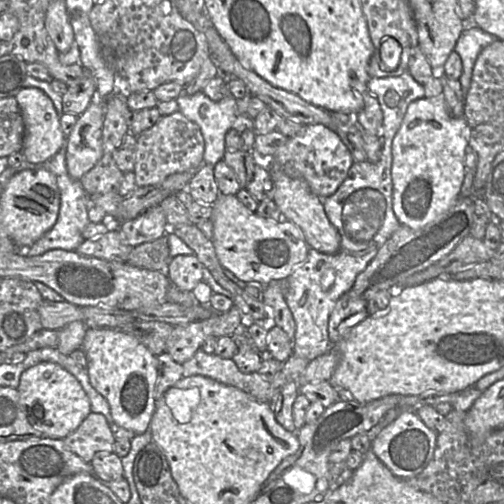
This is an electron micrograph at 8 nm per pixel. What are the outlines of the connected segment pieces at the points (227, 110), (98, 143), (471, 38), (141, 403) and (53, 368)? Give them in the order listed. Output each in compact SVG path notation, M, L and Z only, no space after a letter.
M228 87L226 95L218 102L212 101L202 91L193 95L181 94L176 98L176 101L178 111L196 123L201 130L205 143L204 164L214 166L223 159L226 151L225 136L230 129L235 129L241 133L246 129L254 128L253 119L247 114L240 114L237 111L237 99L229 92Z
M96 97L91 101L87 109L78 116L66 139L67 171L69 176L75 180L80 180L103 156L104 100Z
M476 26L470 29L464 29L457 41L454 50L456 53L458 52L462 60L463 71L459 81L464 94L464 104L466 94L471 85L476 59L481 50L496 39L497 38L494 35L489 34Z
M88 328L81 349L86 356L90 384L107 400L114 423L136 435L144 433L149 428L155 409L157 356L133 335L112 328Z
M40 362L25 370L17 388L20 405L30 424L43 437L64 439L91 412L90 400L74 375L54 362Z

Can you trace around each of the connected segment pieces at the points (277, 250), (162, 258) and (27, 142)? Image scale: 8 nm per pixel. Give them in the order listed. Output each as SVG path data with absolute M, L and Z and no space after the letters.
M235 195L219 196L212 204L210 220L213 224L212 242L220 264L231 271L238 279L247 284L264 286L272 281L285 280L294 270L294 267L304 261L309 245L298 226L282 217L279 220L265 219L246 208Z
M164 235L153 241L134 246L126 263L142 269L160 271L167 276L170 260L168 239Z
M22 87L14 97L25 126L21 153L24 160L42 164L63 145L59 115L51 100L38 88Z

